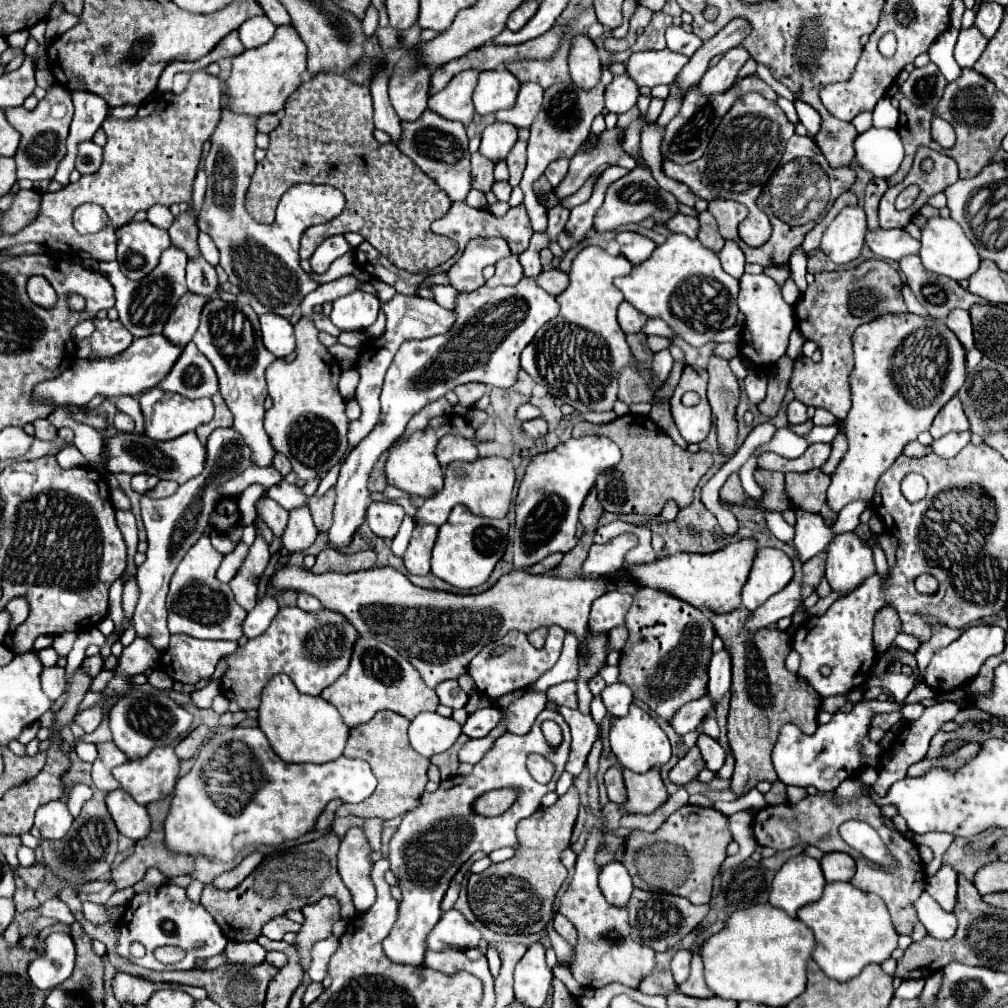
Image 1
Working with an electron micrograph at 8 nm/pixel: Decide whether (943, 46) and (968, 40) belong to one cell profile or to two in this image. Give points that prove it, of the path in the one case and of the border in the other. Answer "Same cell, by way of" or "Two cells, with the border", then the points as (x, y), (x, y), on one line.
Two cells, with the border (960, 30), (960, 34), (954, 49), (954, 57), (957, 61), (957, 64), (959, 64), (959, 66), (962, 69)

